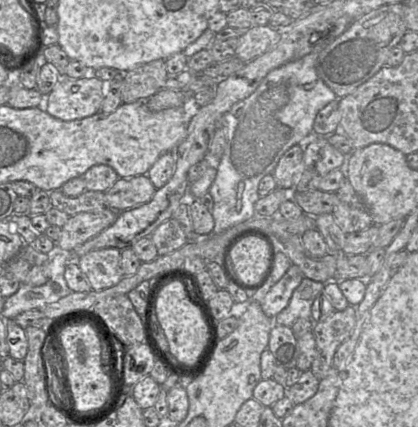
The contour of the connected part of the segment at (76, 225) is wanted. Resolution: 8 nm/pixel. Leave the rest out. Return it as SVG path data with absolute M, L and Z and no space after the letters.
M110 208L99 211L81 212L70 216L61 227L57 247L73 252L78 246L109 227L119 212Z

